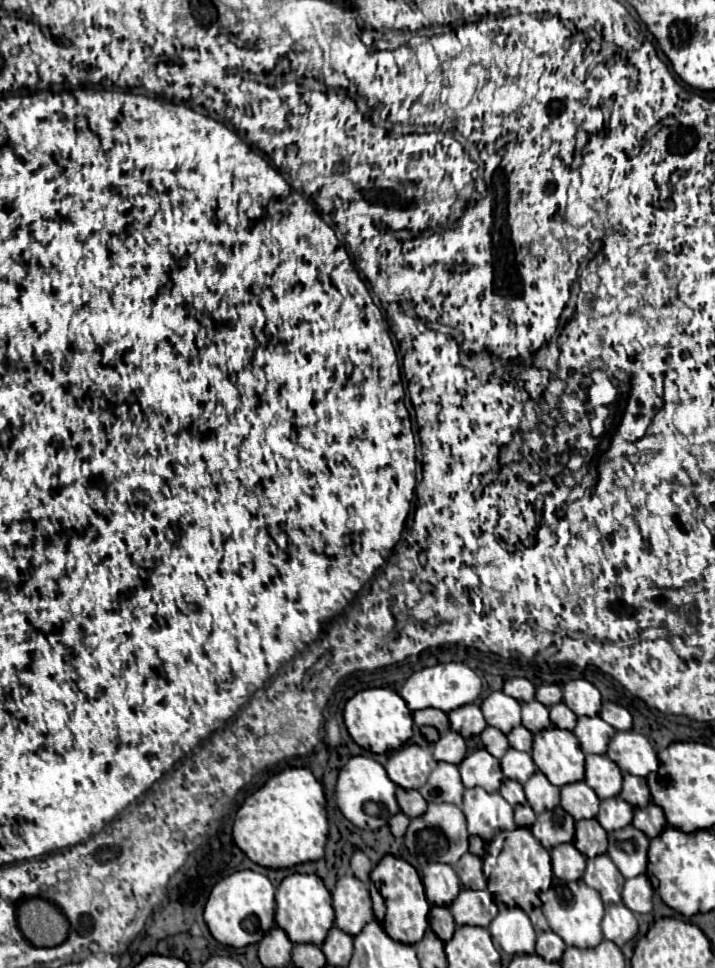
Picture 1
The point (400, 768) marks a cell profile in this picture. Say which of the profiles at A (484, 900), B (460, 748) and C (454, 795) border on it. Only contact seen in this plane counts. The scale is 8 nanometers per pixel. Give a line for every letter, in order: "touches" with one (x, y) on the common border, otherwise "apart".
A: apart
B: touches (432, 754)
C: touches (426, 780)

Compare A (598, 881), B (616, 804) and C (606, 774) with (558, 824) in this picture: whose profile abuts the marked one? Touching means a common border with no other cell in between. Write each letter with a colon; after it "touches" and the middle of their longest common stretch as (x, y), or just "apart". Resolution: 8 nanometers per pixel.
A: apart
B: apart
C: apart

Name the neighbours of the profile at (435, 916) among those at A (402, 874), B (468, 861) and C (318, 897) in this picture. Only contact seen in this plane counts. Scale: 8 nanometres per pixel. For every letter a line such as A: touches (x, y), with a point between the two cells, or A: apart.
A: touches (428, 916)
B: apart
C: apart

